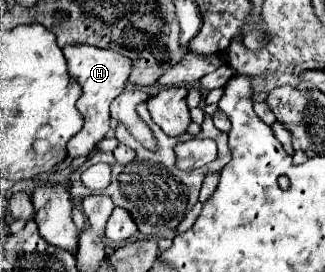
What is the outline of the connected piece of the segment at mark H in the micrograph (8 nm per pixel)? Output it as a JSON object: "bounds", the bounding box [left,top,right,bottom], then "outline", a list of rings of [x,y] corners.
{"bounds":[63,45,131,159],"outline":[[[67,45],[67,47],[63,47],[63,53],[67,59],[69,77],[77,85],[81,85],[81,91],[83,91],[77,101],[77,109],[79,109],[81,117],[85,119],[83,129],[67,143],[67,155],[71,159],[81,157],[81,155],[87,157],[109,131],[109,105],[125,89],[127,77],[131,73],[131,61],[115,51],[97,49],[93,45]]]}

